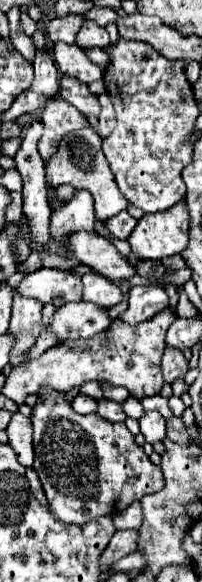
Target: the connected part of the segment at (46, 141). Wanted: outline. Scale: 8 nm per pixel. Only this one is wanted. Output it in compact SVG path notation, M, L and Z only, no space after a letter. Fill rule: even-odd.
M53 97L51 101L47 101L43 109L43 125L45 131L39 139L39 153L43 161L47 161L57 151L63 135L83 127L91 127L89 121L73 105L67 105L67 101L63 101L61 97Z

